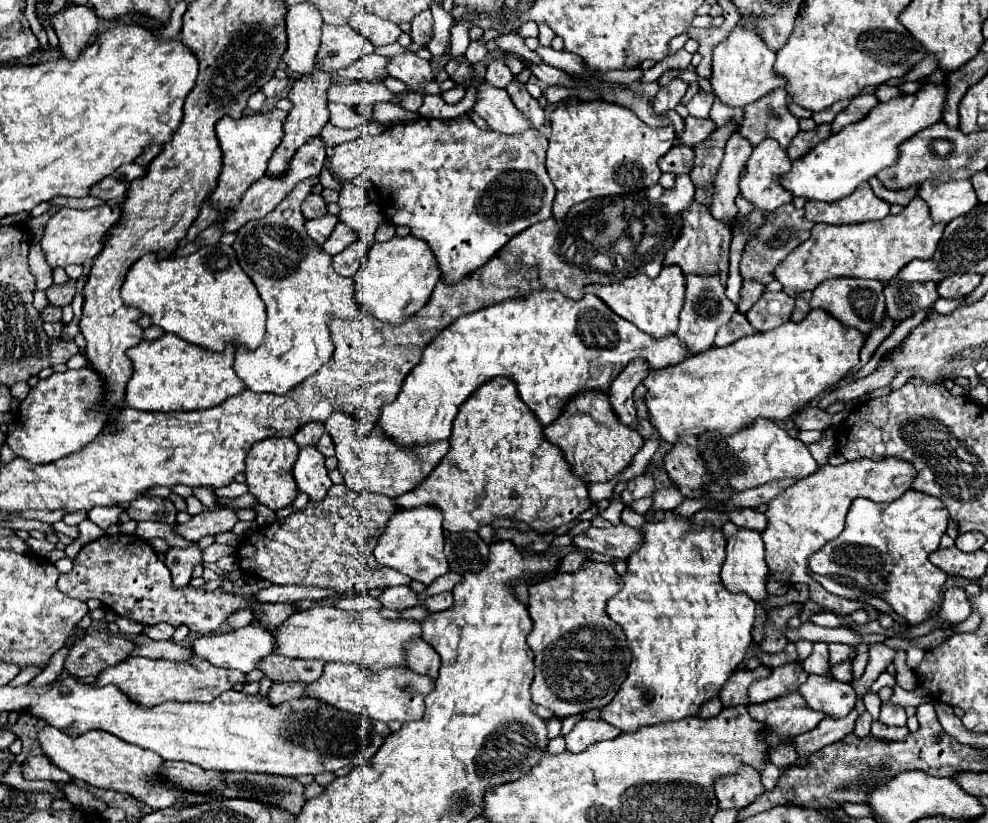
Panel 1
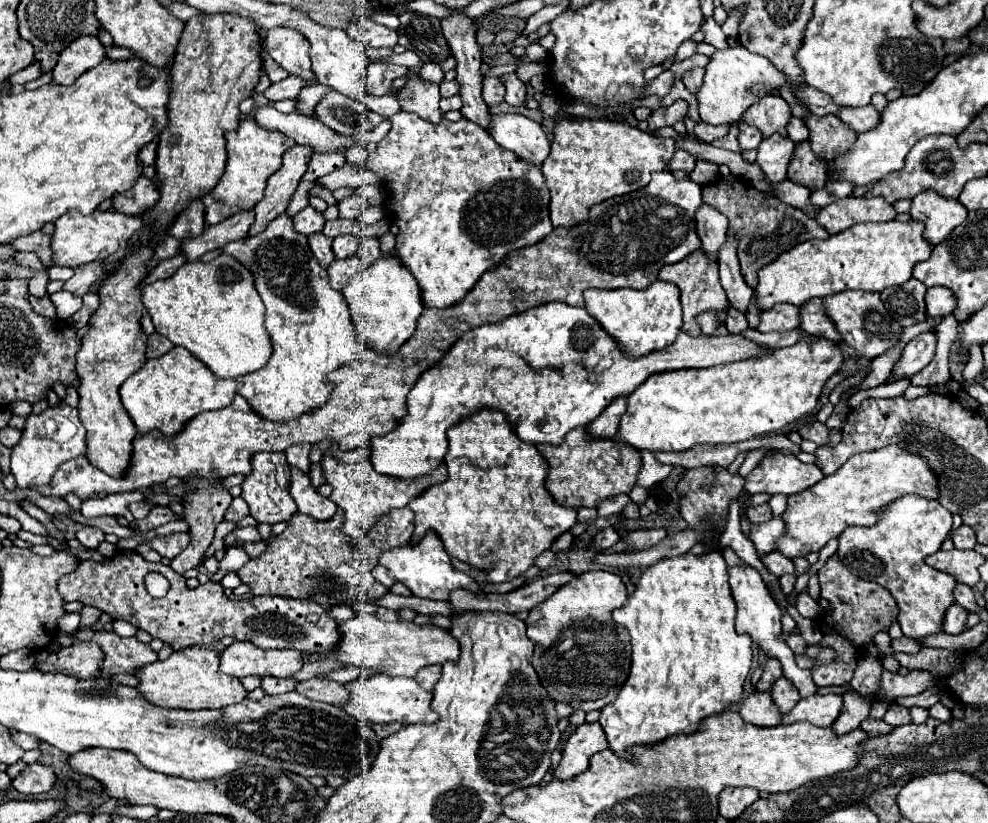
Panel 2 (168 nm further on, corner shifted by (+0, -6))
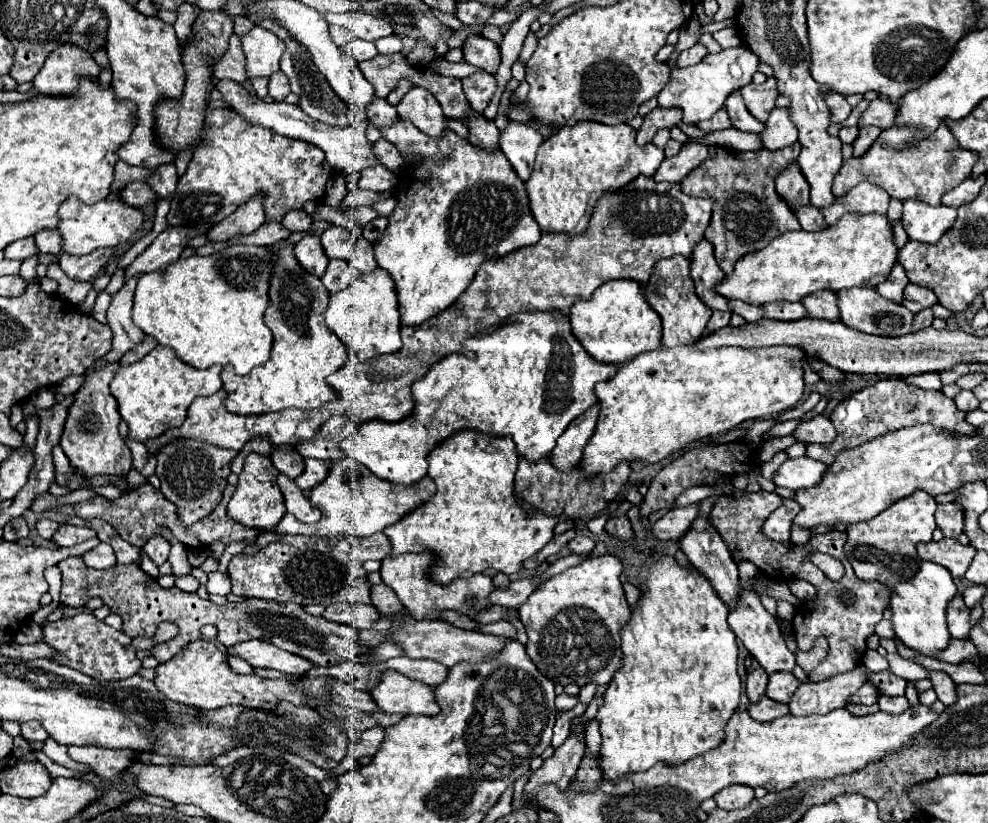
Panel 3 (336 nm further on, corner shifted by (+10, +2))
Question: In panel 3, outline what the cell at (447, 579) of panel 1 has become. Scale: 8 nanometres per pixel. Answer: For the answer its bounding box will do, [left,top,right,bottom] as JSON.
[371,584,403,616]

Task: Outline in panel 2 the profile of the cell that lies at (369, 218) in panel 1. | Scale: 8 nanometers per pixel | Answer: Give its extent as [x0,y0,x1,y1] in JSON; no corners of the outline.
[359,238,381,266]

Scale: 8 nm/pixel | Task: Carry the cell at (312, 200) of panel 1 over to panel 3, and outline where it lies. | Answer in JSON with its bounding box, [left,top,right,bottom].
[281,212,311,232]

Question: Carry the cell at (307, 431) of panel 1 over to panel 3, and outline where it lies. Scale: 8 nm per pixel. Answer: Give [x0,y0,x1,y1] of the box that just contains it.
[271,446,305,478]

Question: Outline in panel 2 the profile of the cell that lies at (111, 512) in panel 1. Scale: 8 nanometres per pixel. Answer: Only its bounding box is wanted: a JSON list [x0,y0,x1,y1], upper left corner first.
[77,526,105,548]

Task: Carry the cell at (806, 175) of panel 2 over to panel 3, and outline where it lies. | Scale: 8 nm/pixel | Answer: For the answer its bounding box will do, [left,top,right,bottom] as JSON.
[775,162,809,208]

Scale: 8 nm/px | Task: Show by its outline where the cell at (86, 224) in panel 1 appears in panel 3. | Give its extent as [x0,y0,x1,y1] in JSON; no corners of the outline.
[57,198,143,256]

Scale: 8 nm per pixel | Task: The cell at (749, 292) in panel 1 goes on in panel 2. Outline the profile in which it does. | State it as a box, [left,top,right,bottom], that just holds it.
[725,308,747,334]

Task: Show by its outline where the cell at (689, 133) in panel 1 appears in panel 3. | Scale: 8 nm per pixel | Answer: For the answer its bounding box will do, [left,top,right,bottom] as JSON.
[697,108,731,134]

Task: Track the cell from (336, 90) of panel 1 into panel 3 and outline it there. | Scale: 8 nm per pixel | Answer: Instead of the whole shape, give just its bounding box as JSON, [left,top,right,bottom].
[367,98,397,126]

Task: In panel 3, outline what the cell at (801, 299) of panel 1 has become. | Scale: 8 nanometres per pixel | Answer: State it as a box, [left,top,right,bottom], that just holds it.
[801,292,839,320]

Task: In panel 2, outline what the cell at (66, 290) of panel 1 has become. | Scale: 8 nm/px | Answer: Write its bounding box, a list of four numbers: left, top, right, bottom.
[65,262,105,296]

